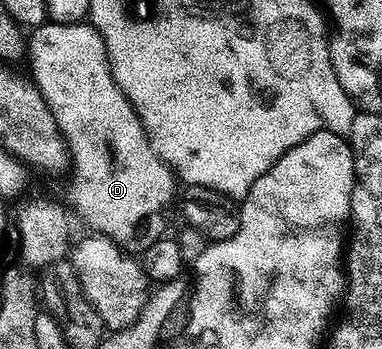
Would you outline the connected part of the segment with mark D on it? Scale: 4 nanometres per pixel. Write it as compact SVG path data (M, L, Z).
M46 23L36 26L30 33L33 34L27 37L28 72L31 80L39 87L47 107L51 107L51 115L55 115L55 123L61 128L65 144L69 147L71 172L68 174L68 208L74 214L77 212L93 228L90 230L94 234L113 241L126 254L144 253L147 247L151 247L151 243L158 241L166 232L165 217L161 212L168 207L173 197L173 170L162 163L159 155L155 155L135 107L131 107L127 95L119 91L111 75L107 47L92 24Z

